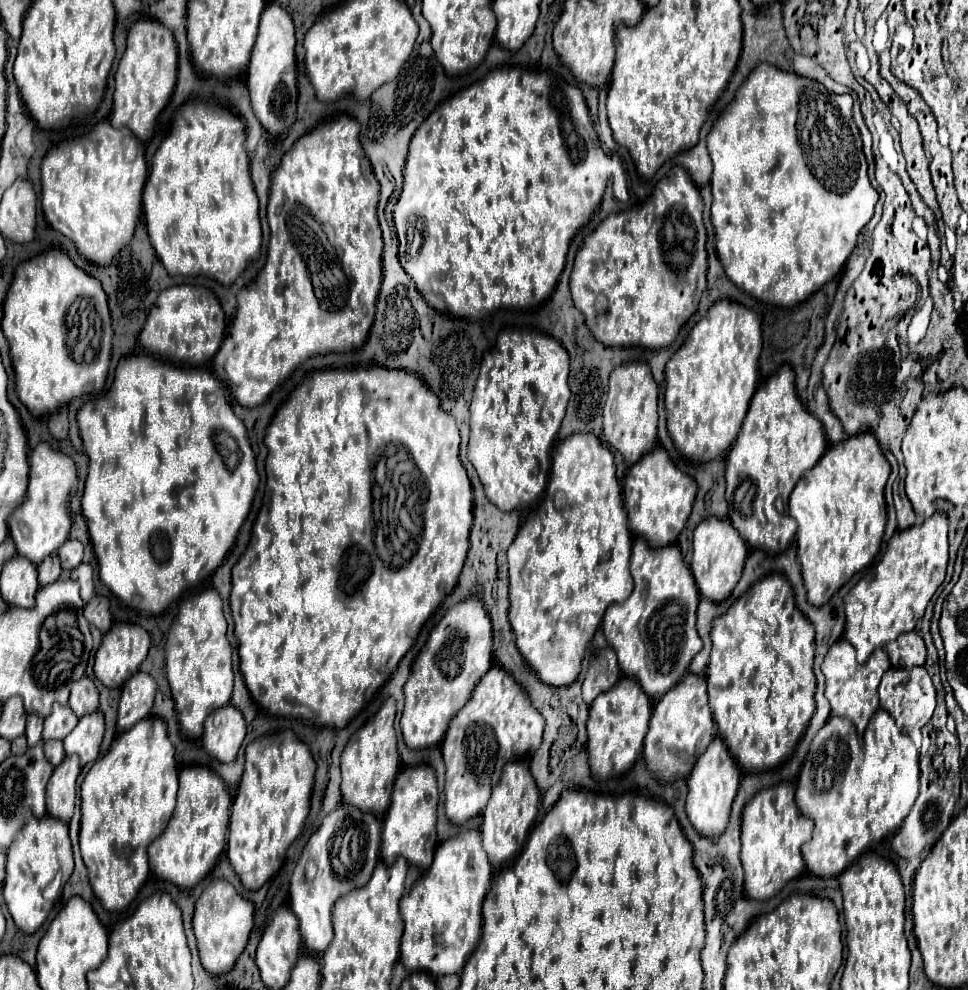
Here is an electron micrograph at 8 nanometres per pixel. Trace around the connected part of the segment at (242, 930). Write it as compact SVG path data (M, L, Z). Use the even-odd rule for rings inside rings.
M216 878L200 894L196 902L192 926L194 926L202 966L210 974L226 974L234 966L236 958L242 954L248 942L248 936L254 926L254 904L242 898L228 880Z

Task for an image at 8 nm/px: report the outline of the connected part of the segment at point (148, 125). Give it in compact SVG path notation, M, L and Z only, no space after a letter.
M138 20L130 26L126 38L126 52L114 74L114 108L110 114L110 124L114 128L130 128L140 140L150 140L154 136L154 126L160 110L168 104L174 84L176 84L178 48L174 36L162 20Z

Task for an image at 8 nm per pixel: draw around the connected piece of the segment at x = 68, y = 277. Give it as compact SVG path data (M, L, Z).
M46 250L16 268L4 300L2 330L10 344L18 398L36 416L56 412L58 408L66 406L72 398L104 388L114 334L106 292L102 290L96 278L88 276L70 260L66 250Z

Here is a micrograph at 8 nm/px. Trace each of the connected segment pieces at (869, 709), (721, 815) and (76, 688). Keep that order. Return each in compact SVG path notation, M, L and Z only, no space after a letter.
M842 638L830 652L826 654L826 660L822 664L822 674L826 676L826 698L832 706L834 716L842 716L854 724L854 728L862 734L870 716L880 708L880 698L878 698L878 684L882 680L882 674L890 668L890 658L882 648L874 650L872 656L864 662L858 664L854 658L854 648L852 644Z
M716 736L706 748L706 752L698 758L698 762L692 768L692 774L688 776L686 814L696 832L700 832L706 838L718 838L724 832L738 784L740 784L740 770L734 758L730 756L726 744L722 742L722 738Z
M82 676L70 690L68 706L74 710L74 714L80 718L88 712L94 712L98 708L98 690L92 680Z

